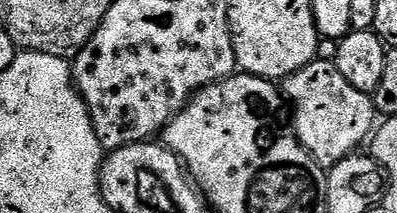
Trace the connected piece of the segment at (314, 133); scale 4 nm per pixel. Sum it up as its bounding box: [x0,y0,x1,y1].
[284,59,376,169]

